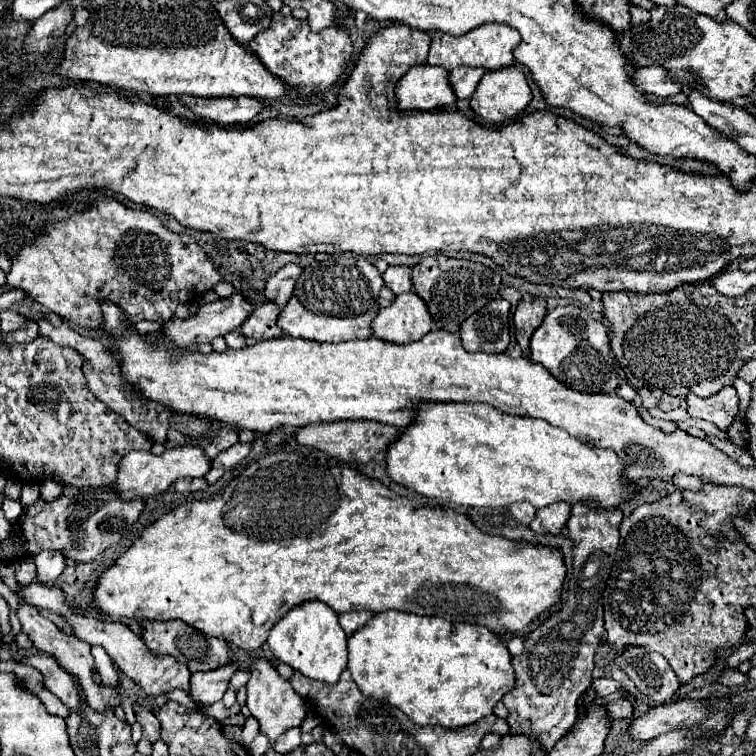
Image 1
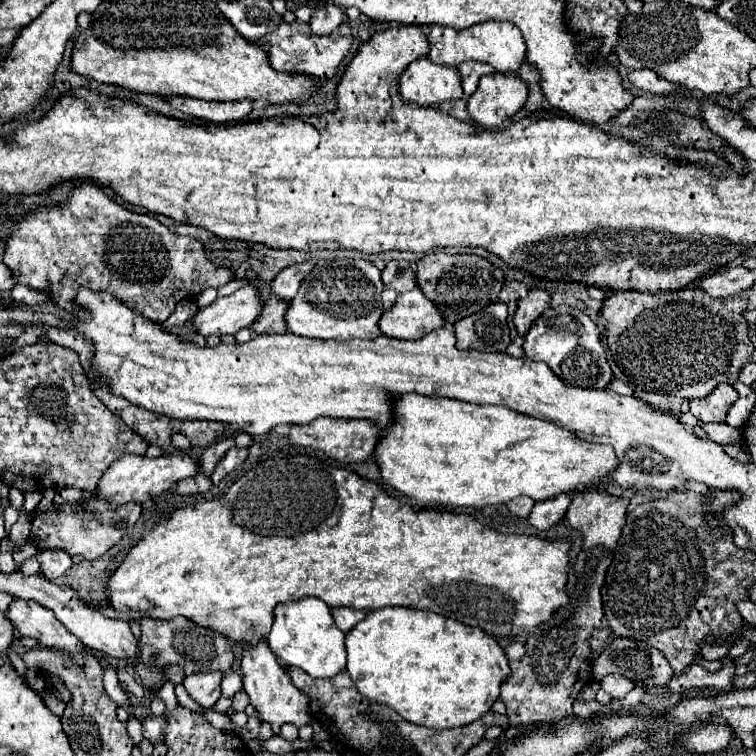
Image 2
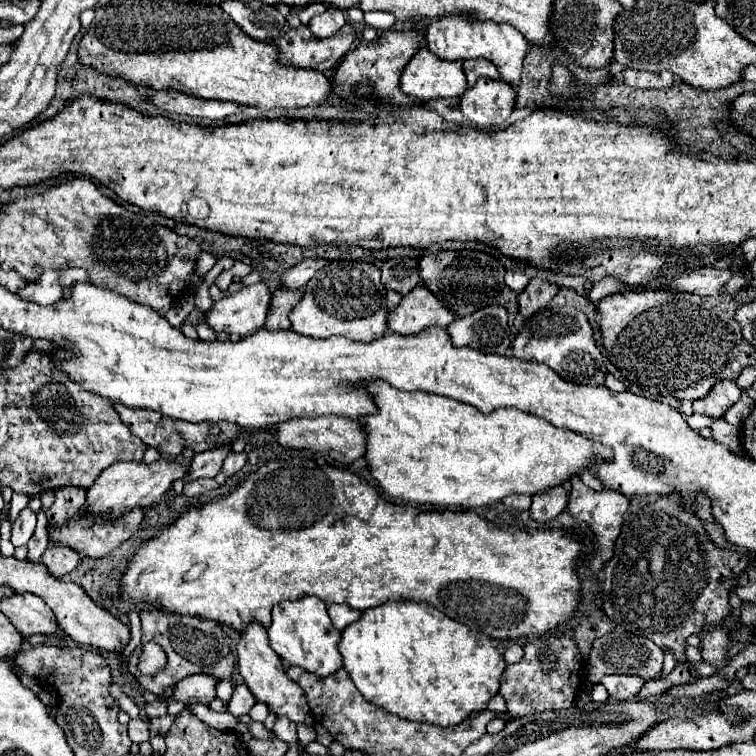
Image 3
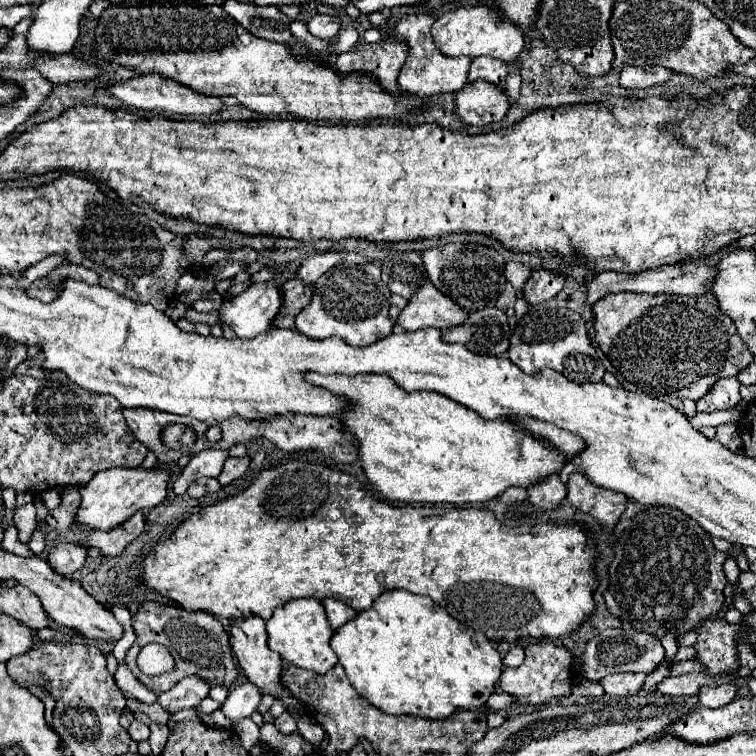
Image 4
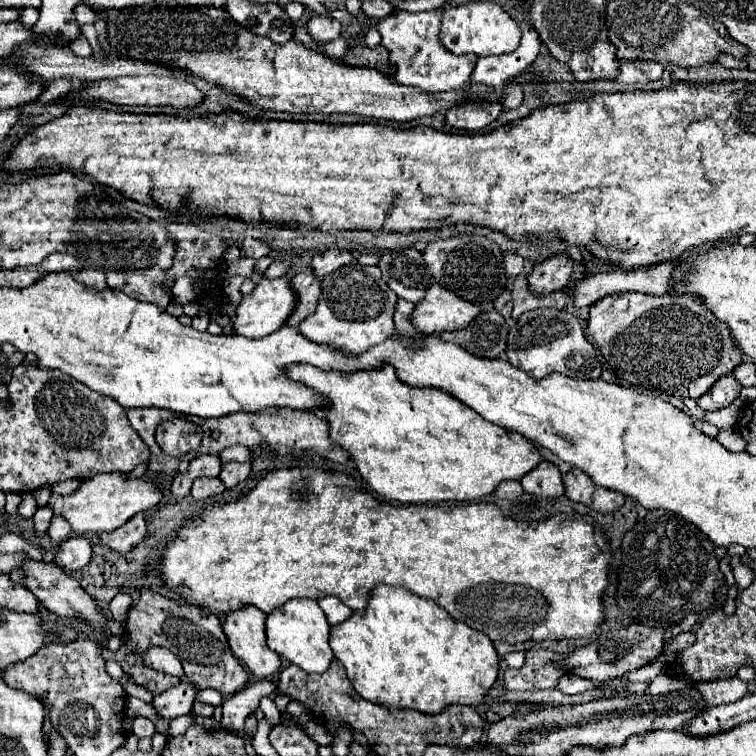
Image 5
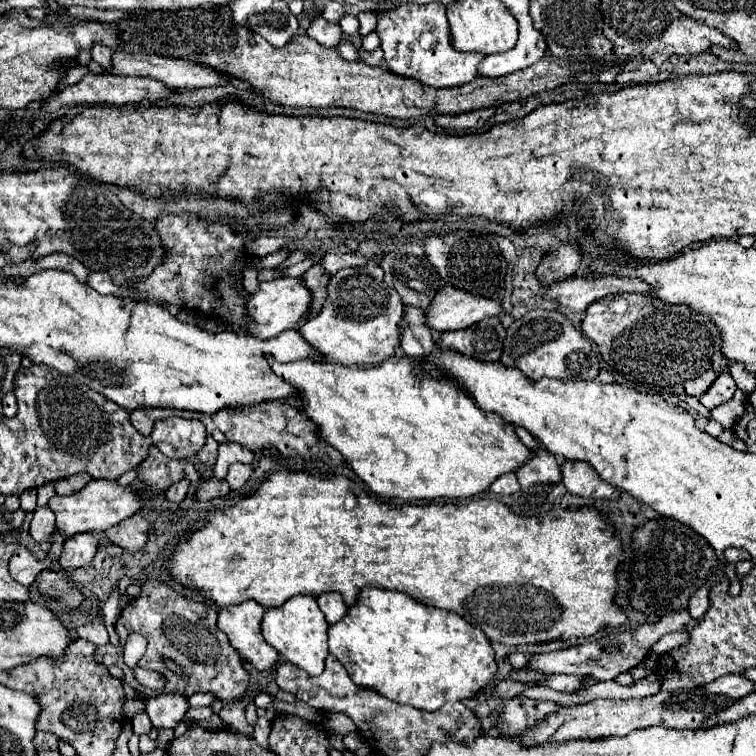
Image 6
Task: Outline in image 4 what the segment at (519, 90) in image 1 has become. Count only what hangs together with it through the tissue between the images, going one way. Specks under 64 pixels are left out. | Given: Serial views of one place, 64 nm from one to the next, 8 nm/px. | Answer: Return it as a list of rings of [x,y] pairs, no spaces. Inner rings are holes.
[[[476,80],[456,94],[456,116],[470,126],[500,122],[510,110],[510,98],[500,86]]]

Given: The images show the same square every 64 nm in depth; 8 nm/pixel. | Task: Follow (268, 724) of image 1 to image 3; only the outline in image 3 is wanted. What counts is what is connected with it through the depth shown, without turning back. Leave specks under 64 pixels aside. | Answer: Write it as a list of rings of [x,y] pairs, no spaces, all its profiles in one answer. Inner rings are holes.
[[[252,622],[244,634],[240,634],[240,642],[238,642],[238,672],[244,678],[244,684],[248,686],[248,690],[252,692],[252,696],[256,698],[256,702],[264,702],[268,706],[268,710],[272,714],[276,714],[276,718],[290,718],[294,724],[312,724],[312,714],[306,702],[306,694],[304,690],[300,690],[300,686],[294,684],[294,680],[290,680],[282,668],[282,660],[280,656],[270,648],[268,644],[268,636],[266,630]]]

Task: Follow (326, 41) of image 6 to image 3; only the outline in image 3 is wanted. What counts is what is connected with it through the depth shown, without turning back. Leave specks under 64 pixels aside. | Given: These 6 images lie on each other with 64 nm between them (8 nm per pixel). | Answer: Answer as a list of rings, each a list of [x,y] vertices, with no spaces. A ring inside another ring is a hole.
[[[328,8],[324,14],[314,16],[314,18],[310,20],[308,28],[314,32],[314,36],[326,38],[326,36],[336,34],[344,24],[346,24],[344,12],[342,12],[342,10],[336,10],[336,8]]]

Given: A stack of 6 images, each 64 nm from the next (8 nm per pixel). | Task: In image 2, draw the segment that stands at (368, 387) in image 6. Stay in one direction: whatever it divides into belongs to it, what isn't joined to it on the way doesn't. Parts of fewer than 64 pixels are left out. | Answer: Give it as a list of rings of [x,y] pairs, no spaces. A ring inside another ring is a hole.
[[[404,394],[398,398],[396,420],[384,428],[384,436],[376,446],[376,462],[382,480],[410,498],[430,504],[474,508],[506,504],[518,496],[544,502],[558,494],[604,490],[610,472],[618,466],[612,446],[584,442],[552,422],[524,416],[510,408],[490,404],[480,406],[450,398],[428,398],[420,394]]]

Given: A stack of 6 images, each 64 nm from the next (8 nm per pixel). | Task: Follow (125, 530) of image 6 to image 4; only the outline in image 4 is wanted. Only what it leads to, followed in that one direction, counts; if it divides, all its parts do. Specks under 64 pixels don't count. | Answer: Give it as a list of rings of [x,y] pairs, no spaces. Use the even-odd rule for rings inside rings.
[[[134,512],[126,522],[108,532],[90,530],[84,546],[96,548],[102,556],[118,556],[142,530],[144,530],[144,514]]]

